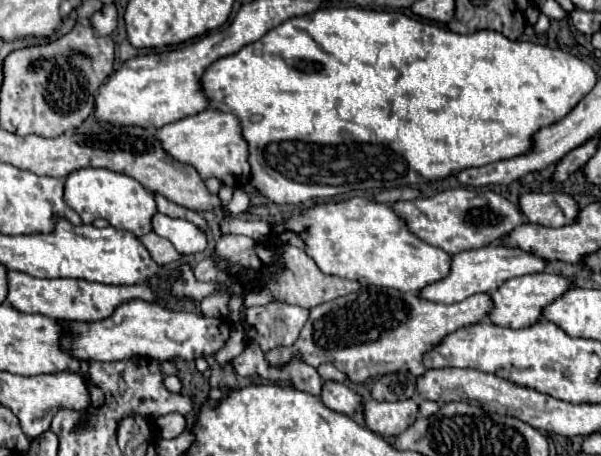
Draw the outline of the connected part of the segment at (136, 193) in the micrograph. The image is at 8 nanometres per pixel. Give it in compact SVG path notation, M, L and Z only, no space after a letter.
M82 168L72 172L66 178L64 200L80 214L84 224L92 224L96 218L106 218L114 228L136 232L136 236L152 232L152 218L158 212L154 194L148 192L140 182L132 180L126 174L118 174L104 168Z

